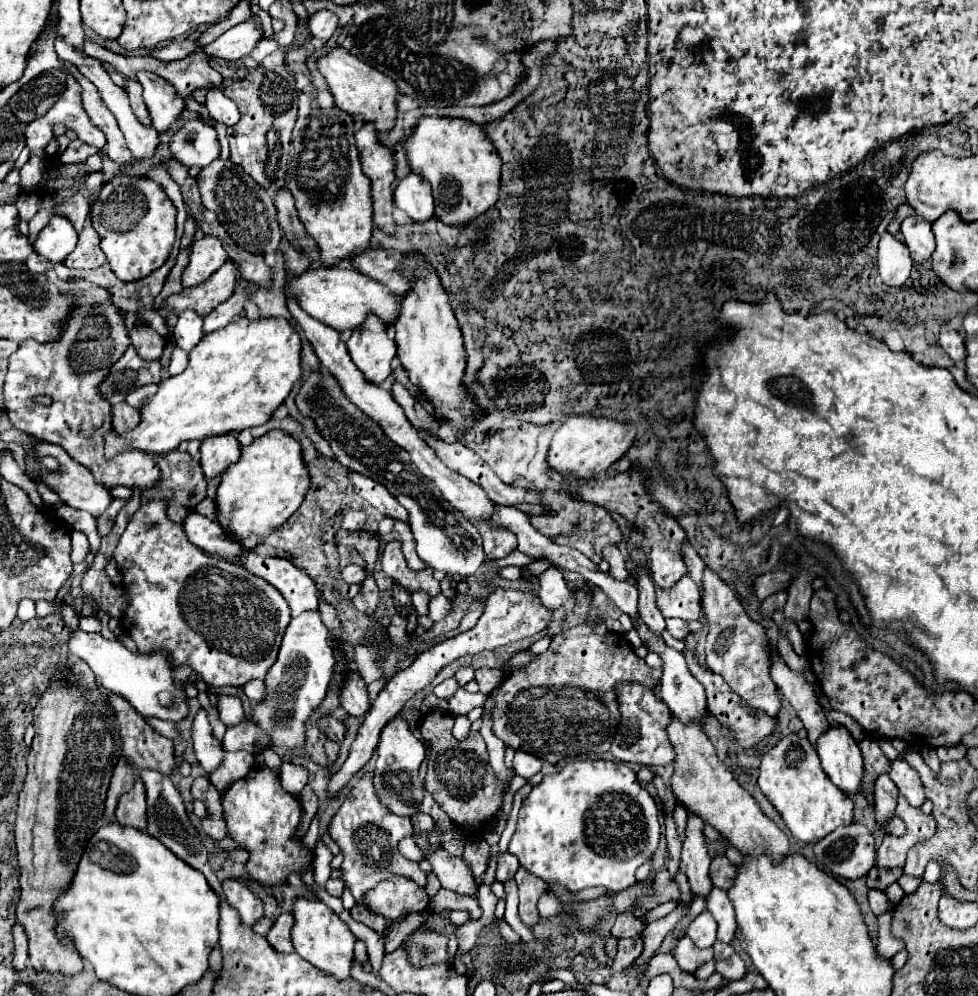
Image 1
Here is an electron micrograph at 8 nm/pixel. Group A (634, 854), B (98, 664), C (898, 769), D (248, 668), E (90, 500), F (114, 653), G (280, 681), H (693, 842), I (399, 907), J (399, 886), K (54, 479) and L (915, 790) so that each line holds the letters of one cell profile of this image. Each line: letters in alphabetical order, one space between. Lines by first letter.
A
B F
C L
D
E K
G
H
I J

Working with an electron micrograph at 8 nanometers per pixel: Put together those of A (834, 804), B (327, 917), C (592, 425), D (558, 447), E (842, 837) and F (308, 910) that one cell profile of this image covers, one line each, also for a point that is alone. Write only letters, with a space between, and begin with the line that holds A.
A
B F
C D
E

